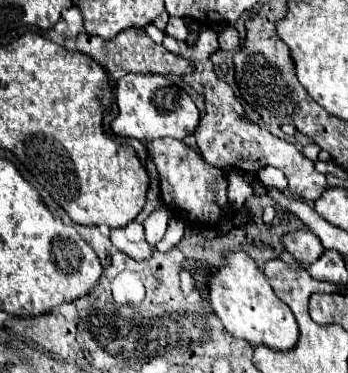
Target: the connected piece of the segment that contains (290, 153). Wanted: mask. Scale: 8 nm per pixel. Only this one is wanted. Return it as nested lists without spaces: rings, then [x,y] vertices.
[[[205,27],[197,39],[195,45],[189,45],[185,41],[177,41],[171,35],[163,37],[163,47],[171,53],[177,53],[185,59],[189,59],[195,67],[195,71],[191,75],[185,75],[183,81],[187,85],[191,85],[195,91],[205,95],[205,109],[207,113],[201,117],[201,123],[195,131],[195,139],[201,151],[201,157],[217,167],[217,169],[239,169],[245,173],[253,173],[259,171],[267,165],[281,169],[289,181],[289,191],[303,197],[305,201],[315,201],[321,197],[321,193],[325,191],[325,175],[321,175],[315,169],[315,163],[311,159],[307,159],[291,141],[279,139],[275,135],[271,135],[267,129],[259,127],[257,123],[251,121],[251,117],[245,113],[243,105],[237,101],[233,89],[217,79],[215,75],[215,65],[211,61],[211,55],[219,51],[219,43],[217,43],[217,31]]]

